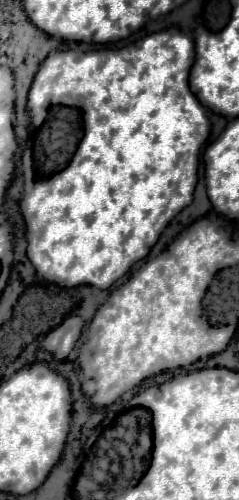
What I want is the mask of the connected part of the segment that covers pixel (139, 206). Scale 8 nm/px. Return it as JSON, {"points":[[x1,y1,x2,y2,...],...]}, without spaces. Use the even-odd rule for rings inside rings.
{"points":[[178,28,176,30,162,30,162,32,154,32,154,34,150,34,150,36,146,36,146,38,142,38,142,40,138,40,138,42,134,42,134,44,128,44,128,46,124,46,124,48,118,48,118,50,94,50,94,52,80,52,80,50,62,50,62,52,52,52,44,62,42,62,42,66,40,66,40,70,38,70,38,74,36,74,36,78,34,78,34,84,32,84,32,88,30,88,30,94,28,94,28,110,32,112,32,126,36,128,34,130,34,150,28,154,28,156,22,156,22,160,20,160,20,166,18,166,18,176,22,178,22,182,36,182,36,188,24,188,24,200,22,200,22,216,24,216,24,220,26,220,26,236,28,236,28,258,30,258,30,262,34,264,34,268,36,268,36,272,38,272,38,276,40,278,44,278,44,280,48,280,48,282,56,282,56,284,60,284,60,286,78,286,78,284,92,284,92,286,96,286,96,288,102,288,102,290,106,290,106,288,110,288,118,278,122,278,128,270,130,270,130,266,134,266,138,260,142,260,142,258,146,258,148,256,148,252,152,250,152,246,158,242,158,236,162,234,162,230,166,228,166,224,182,210,182,208,186,208,190,202,192,202,192,198,190,198,190,188,192,188,192,196,194,196,194,188,196,188,196,182,198,182,198,164,200,164,200,150,202,150,202,146,204,146,204,142,208,140,208,136,210,136,210,120,208,120,208,116,206,116,206,110,204,110,204,106,192,96,192,92,190,92,190,88,188,88,188,74,190,74,190,68,192,68,192,64,194,64,194,40,190,38,190,36,186,36,184,32,180,32],[74,152,74,156,72,156,72,160,70,160,70,164,66,166,66,168,62,168,60,170,60,164,64,162,68,162,68,156]]}

